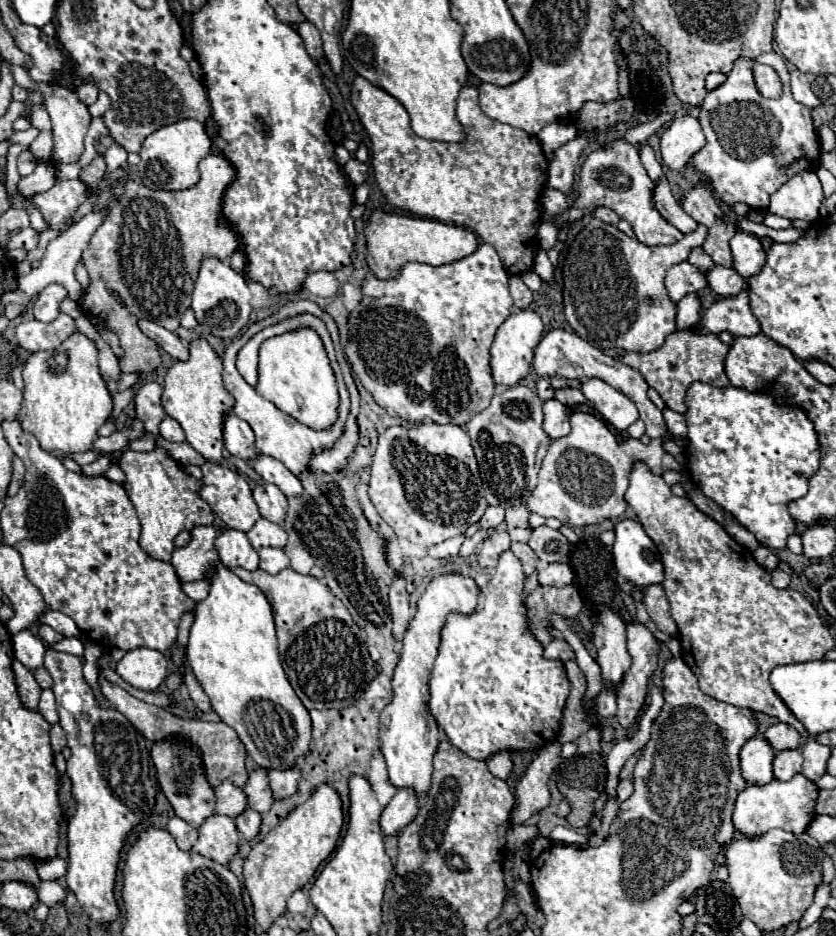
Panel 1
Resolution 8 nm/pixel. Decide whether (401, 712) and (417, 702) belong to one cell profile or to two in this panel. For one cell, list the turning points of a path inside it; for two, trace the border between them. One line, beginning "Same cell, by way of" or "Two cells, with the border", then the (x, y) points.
Same cell, by way of (409, 708)

